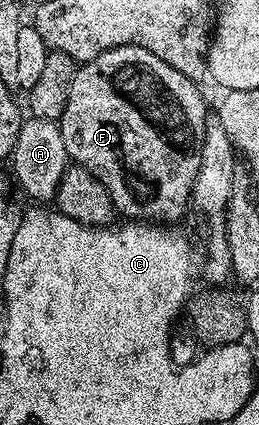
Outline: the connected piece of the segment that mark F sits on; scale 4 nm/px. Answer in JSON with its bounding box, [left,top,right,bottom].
[59,45,211,223]

